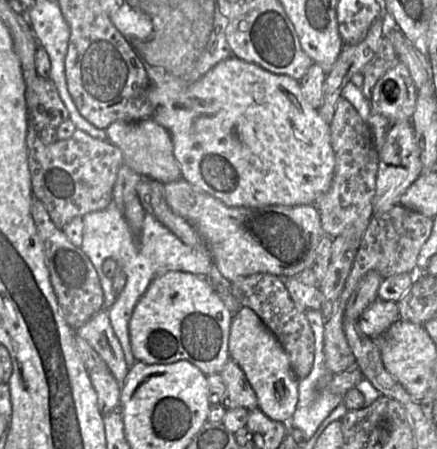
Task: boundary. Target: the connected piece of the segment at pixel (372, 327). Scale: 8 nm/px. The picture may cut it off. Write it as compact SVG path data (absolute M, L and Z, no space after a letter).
M377 298L358 319L361 330L371 339L376 339L400 319L399 307L395 301Z

